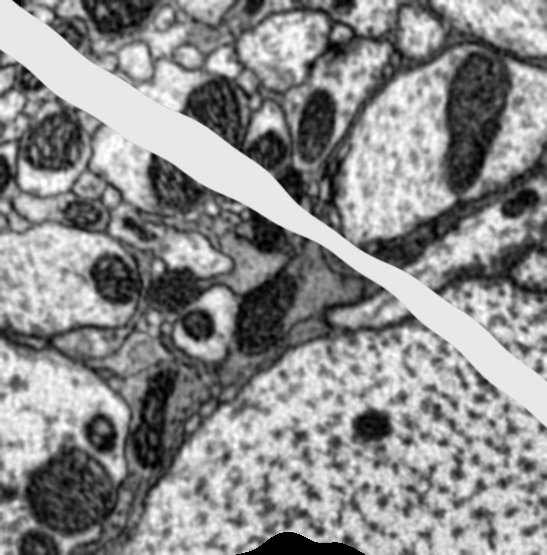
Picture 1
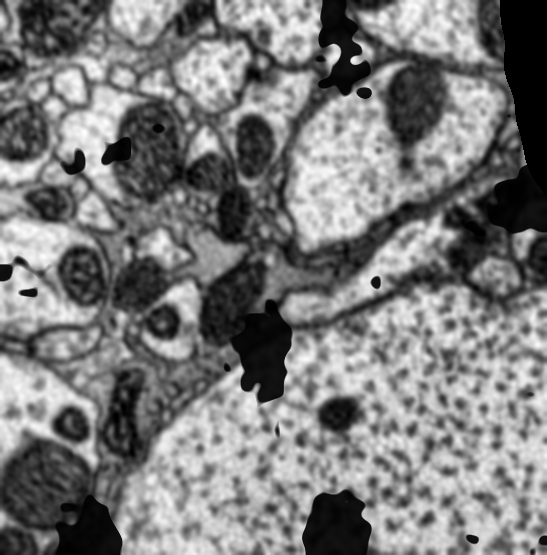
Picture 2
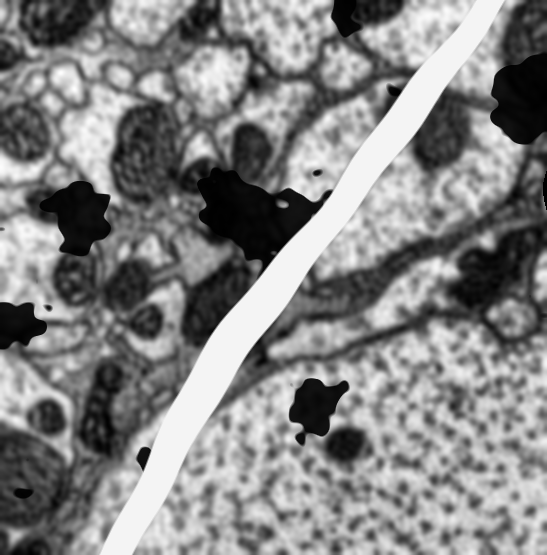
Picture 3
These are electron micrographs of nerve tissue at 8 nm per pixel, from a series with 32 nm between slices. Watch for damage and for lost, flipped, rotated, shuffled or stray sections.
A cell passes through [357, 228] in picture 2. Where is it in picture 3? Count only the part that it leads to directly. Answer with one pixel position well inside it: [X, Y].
[415, 175]

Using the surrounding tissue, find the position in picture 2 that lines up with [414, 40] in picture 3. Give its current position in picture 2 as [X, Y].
[413, 24]

